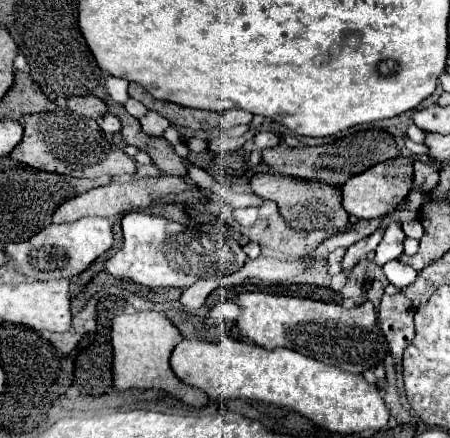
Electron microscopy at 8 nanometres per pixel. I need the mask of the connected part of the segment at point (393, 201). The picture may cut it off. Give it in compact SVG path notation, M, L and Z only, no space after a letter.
M410 157L388 159L370 167L370 171L354 175L344 183L342 207L358 219L374 219L378 215L386 215L394 211L406 199L410 189L412 189L412 159Z

